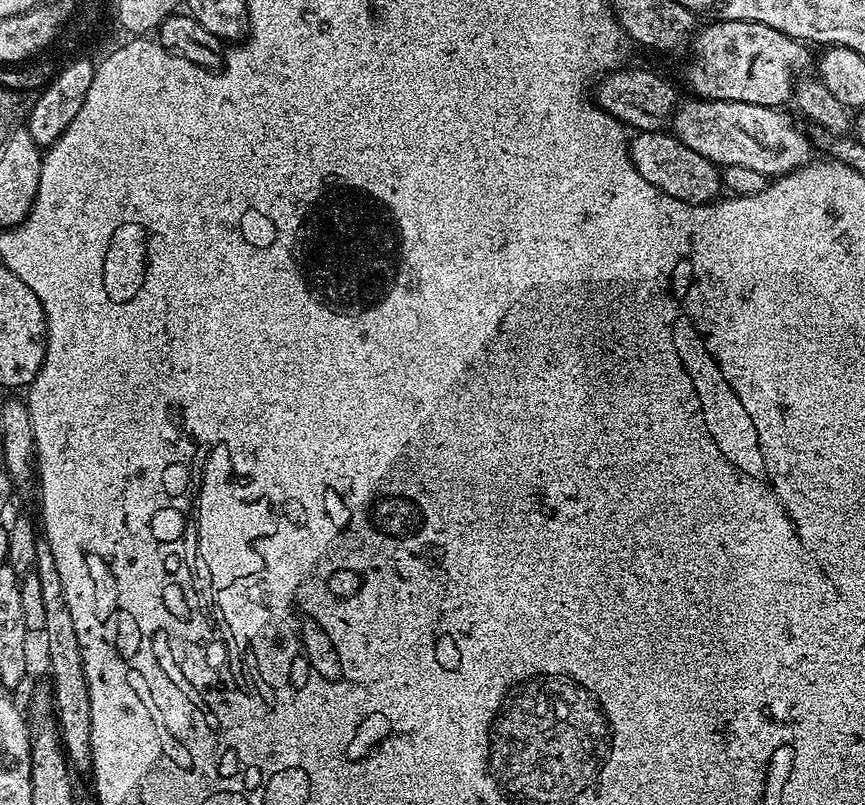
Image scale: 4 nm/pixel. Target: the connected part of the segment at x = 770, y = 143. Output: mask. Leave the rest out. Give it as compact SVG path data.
M692 98L689 104L681 103L672 113L670 128L677 140L690 146L694 154L702 154L711 164L746 166L775 178L801 168L814 156L809 133L803 132L783 112L780 108L754 106L750 102Z

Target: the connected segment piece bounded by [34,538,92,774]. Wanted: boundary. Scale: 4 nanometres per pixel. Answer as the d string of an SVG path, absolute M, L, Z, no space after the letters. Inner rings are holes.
M40 538L37 542L37 558L34 575L42 586L42 603L46 613L46 626L42 639L48 643L48 672L52 675L52 711L56 722L56 729L60 731L60 743L64 746L64 755L69 765L84 774L92 770L92 747L90 746L90 690L86 686L86 674L82 670L82 650L78 646L78 634L74 634L74 621L70 618L70 610L66 606L66 594L62 594L62 578L58 578L58 565L54 562L54 554L50 554L48 541Z

